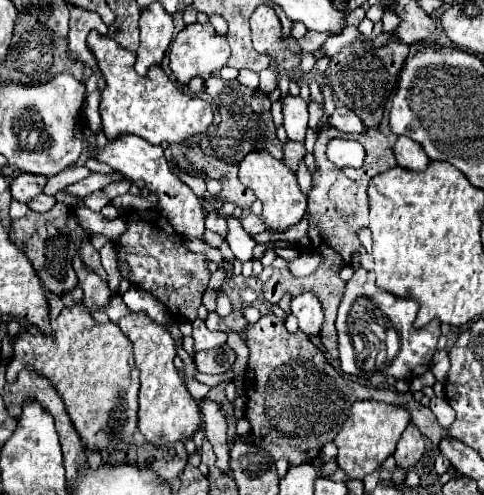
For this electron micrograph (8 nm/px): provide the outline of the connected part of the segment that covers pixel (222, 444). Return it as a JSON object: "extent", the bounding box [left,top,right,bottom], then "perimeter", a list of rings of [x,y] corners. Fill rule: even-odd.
{"extent":[200,401,230,475],"perimeter":[[[202,401],[200,405],[202,417],[204,417],[204,427],[206,427],[206,439],[212,443],[214,453],[216,453],[216,467],[222,469],[226,475],[230,473],[230,447],[226,441],[226,417],[222,409],[212,403],[212,401]]]}

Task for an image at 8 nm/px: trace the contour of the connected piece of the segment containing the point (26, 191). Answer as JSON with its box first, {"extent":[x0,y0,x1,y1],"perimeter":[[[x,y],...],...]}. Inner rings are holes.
{"extent":[10,173,46,203],"perimeter":[[[20,173],[12,185],[10,185],[10,191],[12,191],[12,197],[20,203],[28,203],[30,199],[34,199],[36,195],[42,193],[44,189],[44,183],[46,183],[46,177],[34,177],[30,173]]]}

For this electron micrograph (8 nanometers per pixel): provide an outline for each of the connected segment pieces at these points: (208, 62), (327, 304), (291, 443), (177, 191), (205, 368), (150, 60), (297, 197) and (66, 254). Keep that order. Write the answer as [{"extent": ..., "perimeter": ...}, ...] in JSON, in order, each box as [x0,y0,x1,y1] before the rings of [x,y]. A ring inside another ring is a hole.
[{"extent":[170,23,230,85],"perimeter":[[[194,23],[194,25],[188,25],[184,31],[180,31],[170,47],[170,69],[178,81],[178,85],[186,85],[192,77],[210,77],[214,71],[222,69],[230,57],[230,47],[228,47],[228,41],[226,37],[220,37],[216,35],[214,27],[210,23],[206,25],[200,25],[200,23]]]},{"extent":[264,127,396,359],"perimeter":[[[324,127],[318,133],[318,141],[316,141],[316,147],[314,147],[314,157],[316,157],[318,171],[312,179],[312,191],[310,191],[310,197],[308,197],[308,213],[310,213],[308,237],[312,241],[314,251],[324,253],[326,261],[318,267],[316,273],[312,273],[310,277],[302,277],[302,279],[292,277],[292,273],[288,273],[288,271],[274,271],[272,277],[264,283],[264,297],[270,303],[278,303],[282,299],[284,291],[290,291],[292,298],[306,291],[316,293],[320,297],[322,309],[324,309],[324,321],[320,333],[322,345],[332,355],[332,359],[338,359],[338,331],[336,331],[334,321],[336,321],[338,303],[340,303],[344,287],[346,287],[346,283],[338,277],[338,269],[350,263],[352,253],[360,251],[360,241],[358,241],[356,231],[360,227],[368,225],[368,195],[366,195],[366,189],[368,189],[370,179],[378,173],[384,173],[388,169],[396,167],[396,159],[394,159],[394,153],[390,149],[388,139],[378,129],[370,129],[366,135],[350,135],[352,139],[360,141],[366,149],[364,165],[360,169],[338,169],[326,157],[326,145],[334,137],[344,139],[346,133],[338,133],[338,129],[328,129],[328,127]]]},{"extent":[206,311,448,465],"perimeter":[[[212,311],[206,317],[206,325],[210,329],[228,333],[238,333],[242,329],[248,331],[250,357],[244,373],[244,417],[252,425],[252,441],[266,449],[274,461],[286,459],[290,465],[312,463],[320,455],[322,447],[338,435],[346,415],[350,413],[350,407],[360,399],[396,403],[408,409],[412,415],[412,425],[416,425],[418,431],[434,445],[438,445],[438,441],[448,435],[446,429],[438,425],[434,413],[412,397],[404,397],[390,389],[366,387],[346,379],[326,361],[324,353],[312,343],[310,337],[306,337],[300,329],[290,333],[284,321],[276,315],[260,317],[258,323],[250,325],[240,313],[220,317],[216,311]]]},{"extent":[94,135,204,239],"perimeter":[[[122,135],[120,139],[110,141],[102,151],[94,149],[94,155],[98,161],[108,163],[112,169],[118,169],[126,177],[132,177],[132,181],[144,181],[146,189],[158,197],[158,211],[162,213],[162,217],[166,217],[170,221],[170,225],[174,225],[174,229],[178,233],[188,235],[188,237],[196,237],[196,239],[204,237],[202,203],[192,193],[192,189],[170,171],[162,147],[150,145],[148,141],[142,141],[140,137],[134,137],[134,135]]]},{"extent":[194,345,236,375],"perimeter":[[[228,345],[194,353],[194,363],[196,363],[198,371],[200,373],[210,373],[210,375],[226,373],[232,367],[234,359],[236,359],[236,353]]]},{"extent":[136,3,174,75],"perimeter":[[[154,3],[142,9],[140,15],[140,47],[136,51],[136,71],[138,75],[146,75],[152,65],[160,65],[164,53],[168,49],[174,33],[172,17],[162,9],[162,5]]]},{"extent":[240,153,306,233],"perimeter":[[[250,153],[240,163],[240,181],[254,191],[254,195],[264,203],[262,219],[266,225],[266,231],[272,233],[284,233],[292,225],[300,223],[300,219],[306,213],[306,197],[302,195],[296,175],[278,159],[270,157],[270,153]]]},{"extent":[10,203,86,297],"perimeter":[[[56,203],[46,213],[30,211],[26,217],[14,219],[12,229],[10,229],[10,241],[14,245],[18,245],[24,251],[24,255],[30,259],[30,263],[34,265],[46,291],[62,297],[78,285],[76,273],[72,269],[72,259],[74,259],[74,255],[82,257],[86,231],[78,225],[78,221],[74,219],[74,211],[70,207]]]}]

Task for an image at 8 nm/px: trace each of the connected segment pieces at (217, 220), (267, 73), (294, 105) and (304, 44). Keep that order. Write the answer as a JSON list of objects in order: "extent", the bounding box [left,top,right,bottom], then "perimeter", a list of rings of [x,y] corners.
[{"extent":[206,211,226,237],"perimeter":[[[206,211],[206,229],[226,237],[226,219],[216,211]]]},{"extent":[260,63,276,94],"perimeter":[[[270,63],[269,67],[260,72],[260,88],[268,89],[268,94],[270,94],[276,87],[276,72],[274,69],[276,65],[274,63]]]},{"extent":[282,95,308,143],"perimeter":[[[288,95],[282,103],[284,113],[284,129],[288,133],[290,141],[304,143],[306,131],[308,131],[308,105],[302,97]]]},{"extent":[298,31,342,53],"perimeter":[[[307,31],[304,37],[298,40],[300,47],[306,51],[314,53],[324,41],[332,35],[339,35],[342,31],[336,31],[334,33],[318,33],[316,31]]]}]

